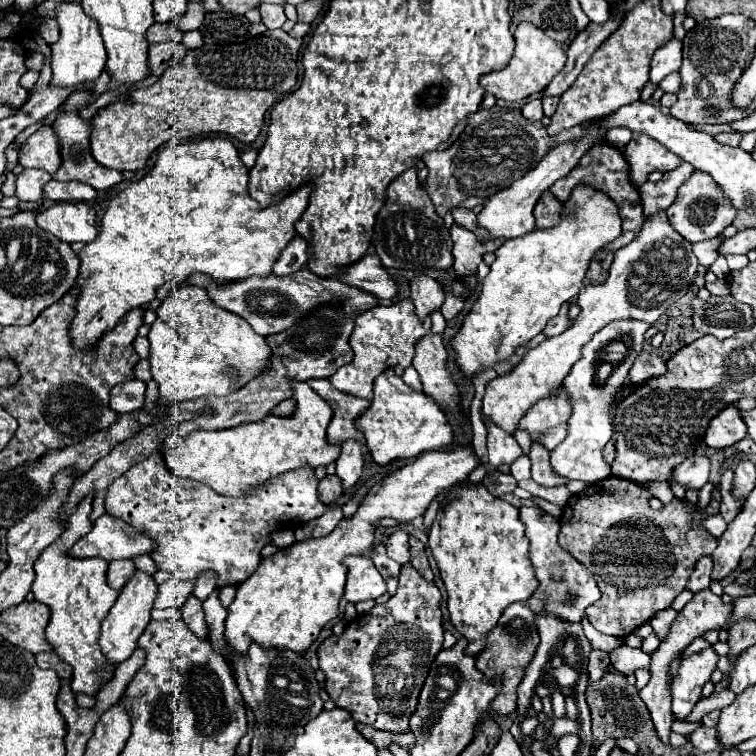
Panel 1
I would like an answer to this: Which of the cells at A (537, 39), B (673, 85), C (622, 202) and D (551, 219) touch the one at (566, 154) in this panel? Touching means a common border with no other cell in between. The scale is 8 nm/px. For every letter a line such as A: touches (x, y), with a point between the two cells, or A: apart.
A: apart
B: apart
C: touches (575, 165)
D: touches (534, 206)

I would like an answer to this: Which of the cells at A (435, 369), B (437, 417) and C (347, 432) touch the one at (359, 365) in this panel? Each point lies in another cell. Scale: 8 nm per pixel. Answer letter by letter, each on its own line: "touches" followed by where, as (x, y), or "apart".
A: touches (414, 346)
B: touches (379, 375)
C: touches (346, 392)

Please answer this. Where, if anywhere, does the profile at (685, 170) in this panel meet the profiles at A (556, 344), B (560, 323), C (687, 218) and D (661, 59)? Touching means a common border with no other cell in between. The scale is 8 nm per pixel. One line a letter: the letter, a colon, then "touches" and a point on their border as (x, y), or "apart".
A: touches (655, 212)
B: apart
C: touches (678, 189)
D: apart

